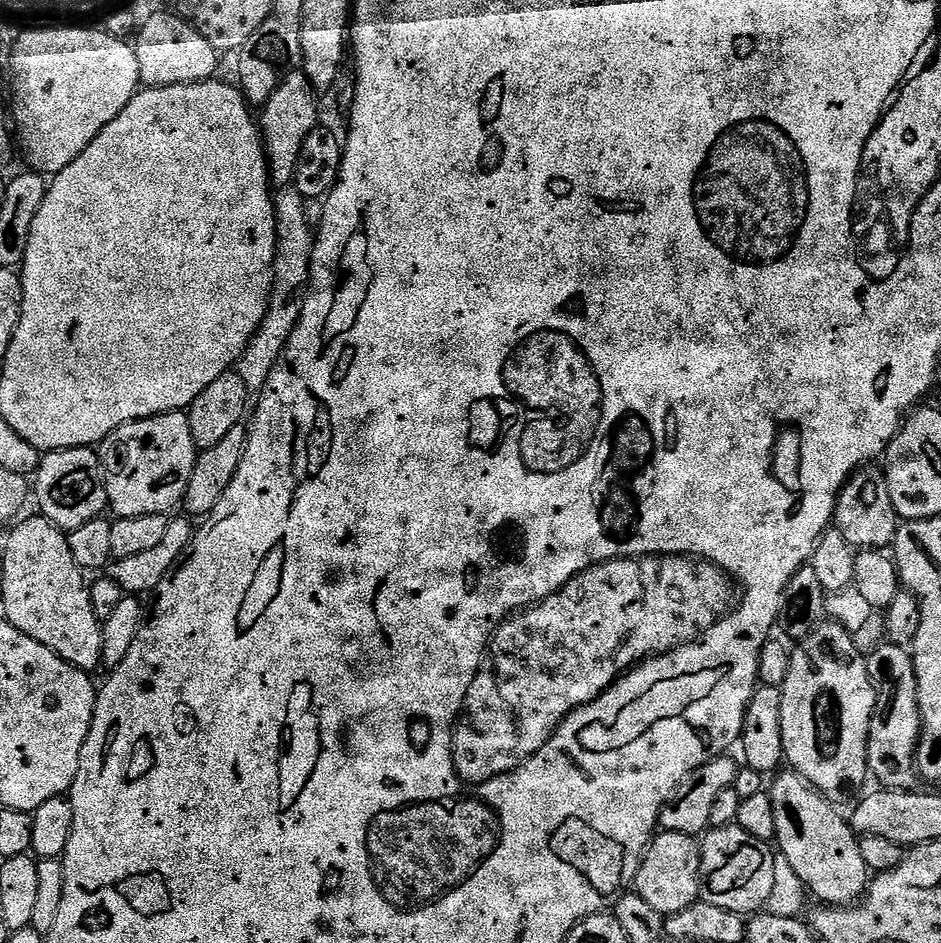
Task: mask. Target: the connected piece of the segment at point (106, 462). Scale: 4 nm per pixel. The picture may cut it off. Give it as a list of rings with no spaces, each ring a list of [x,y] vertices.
[[[183,411],[166,412],[163,416],[151,416],[145,420],[135,420],[129,424],[123,424],[118,430],[114,430],[106,439],[101,440],[98,445],[100,453],[100,464],[104,468],[104,481],[106,482],[106,494],[108,495],[108,508],[111,515],[116,518],[142,518],[146,514],[168,514],[171,513],[171,508],[181,503],[186,494],[186,486],[190,486],[190,474],[194,474],[194,466],[198,449],[194,438],[190,434],[190,422],[187,415]]]

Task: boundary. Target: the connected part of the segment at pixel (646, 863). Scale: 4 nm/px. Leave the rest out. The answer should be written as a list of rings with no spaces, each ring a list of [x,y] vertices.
[[[661,831],[652,837],[636,875],[634,890],[663,916],[673,916],[700,900],[700,844],[697,837]]]

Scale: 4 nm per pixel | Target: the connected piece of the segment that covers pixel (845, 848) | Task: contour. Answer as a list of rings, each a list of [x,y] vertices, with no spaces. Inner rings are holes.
[[[784,770],[779,773],[775,777],[776,781],[771,781],[770,784],[770,795],[772,801],[774,802],[774,826],[776,827],[776,838],[774,841],[775,847],[778,849],[779,855],[785,856],[786,859],[790,861],[790,866],[794,870],[794,874],[798,874],[798,878],[802,878],[802,882],[804,883],[805,888],[808,889],[809,893],[813,897],[816,896],[821,905],[824,906],[851,906],[857,901],[859,901],[860,897],[864,895],[865,890],[868,889],[868,885],[870,883],[870,873],[868,867],[866,866],[866,861],[862,858],[862,850],[860,849],[860,841],[858,839],[857,833],[853,832],[851,823],[847,819],[844,820],[840,817],[840,812],[835,803],[831,800],[827,800],[824,795],[822,795],[819,790],[812,787],[812,785],[806,783],[806,781],[798,775],[798,773],[793,772],[791,770]]]

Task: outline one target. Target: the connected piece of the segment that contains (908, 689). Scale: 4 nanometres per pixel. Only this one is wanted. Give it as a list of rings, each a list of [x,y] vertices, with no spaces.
[[[883,642],[867,653],[870,682],[876,686],[876,709],[870,722],[868,771],[885,788],[911,789],[918,780],[916,745],[920,742],[918,682],[911,651],[905,645]]]

